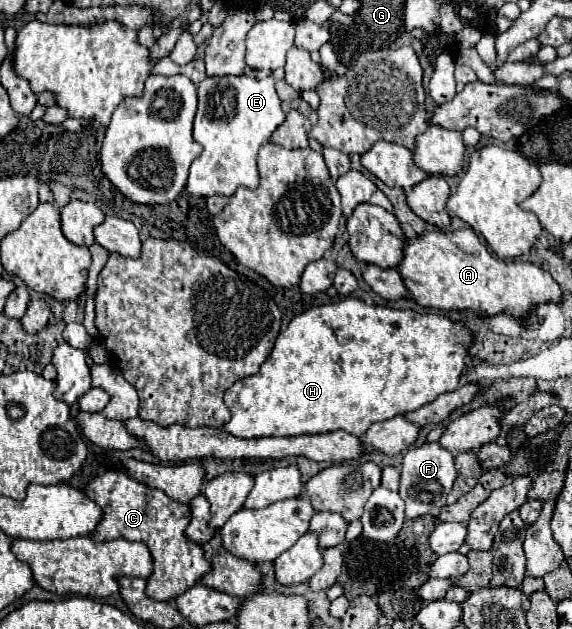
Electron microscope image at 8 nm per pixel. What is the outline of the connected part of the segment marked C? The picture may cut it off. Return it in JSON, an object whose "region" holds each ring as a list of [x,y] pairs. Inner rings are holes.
{"region":[[[107,471],[103,475],[93,477],[85,487],[83,493],[95,501],[103,517],[91,537],[95,541],[113,541],[113,539],[127,539],[127,541],[141,541],[149,547],[153,557],[153,573],[147,577],[145,595],[155,601],[171,601],[181,591],[193,587],[205,571],[209,571],[209,563],[203,557],[203,551],[197,543],[187,541],[183,529],[189,523],[189,507],[177,503],[175,499],[167,497],[163,491],[137,483],[123,471]]]}

